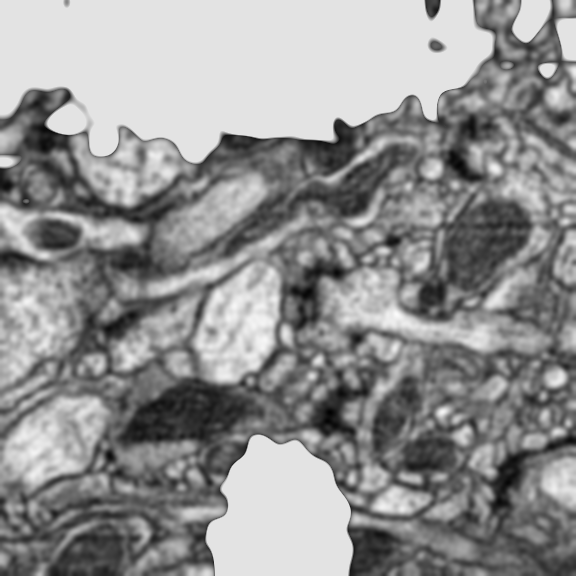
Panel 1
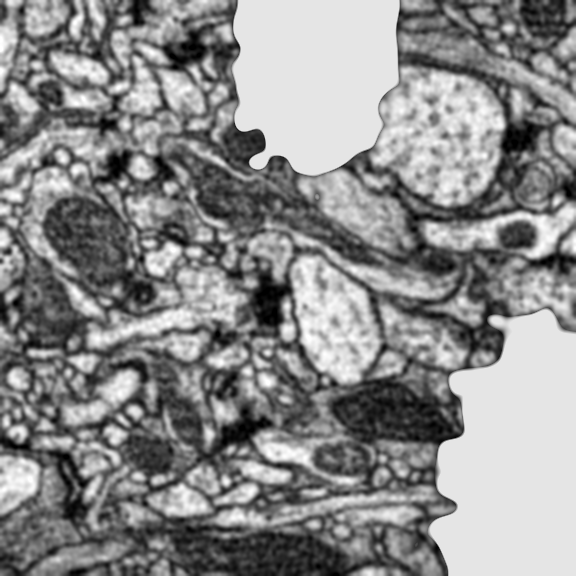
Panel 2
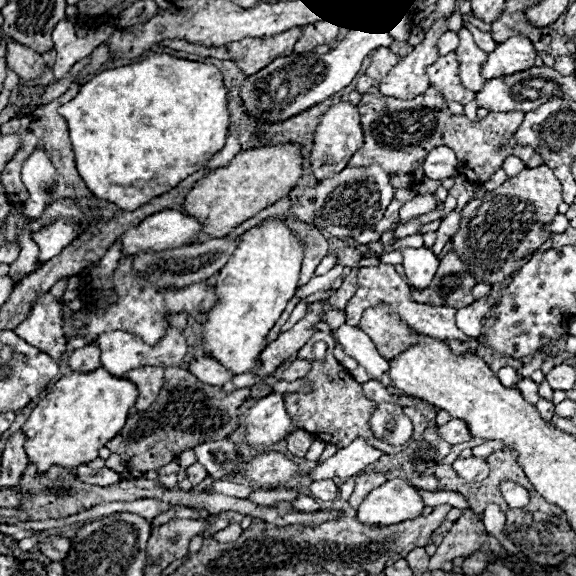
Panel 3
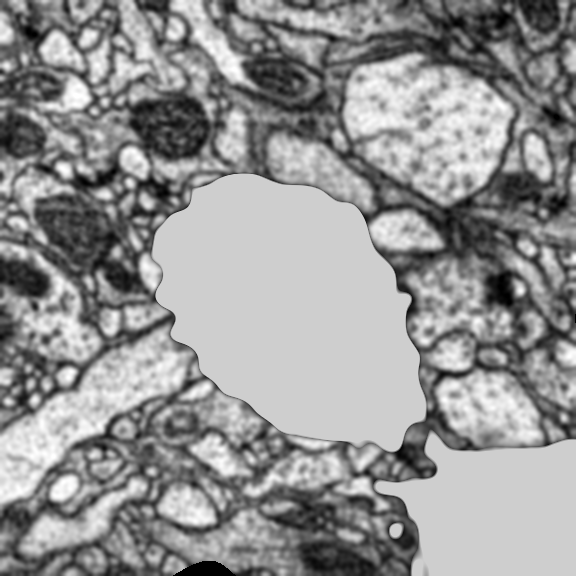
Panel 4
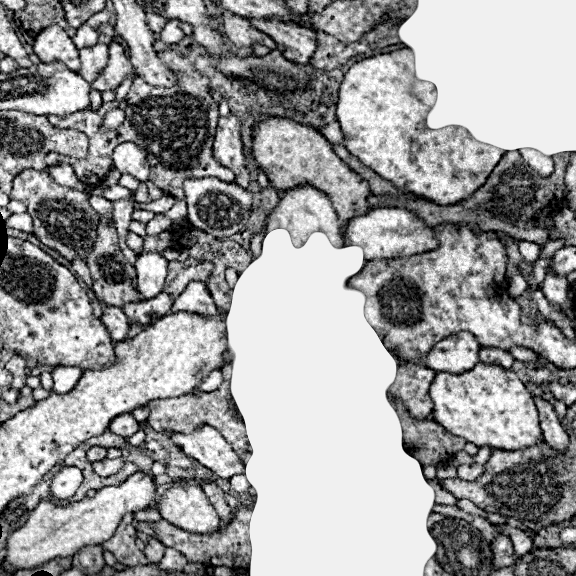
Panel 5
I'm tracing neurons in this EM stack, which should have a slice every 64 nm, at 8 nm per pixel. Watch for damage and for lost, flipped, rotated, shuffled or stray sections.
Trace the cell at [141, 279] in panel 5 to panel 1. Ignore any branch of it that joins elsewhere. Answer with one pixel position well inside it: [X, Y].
[421, 262]

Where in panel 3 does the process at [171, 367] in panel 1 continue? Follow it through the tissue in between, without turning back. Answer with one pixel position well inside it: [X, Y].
[208, 370]

